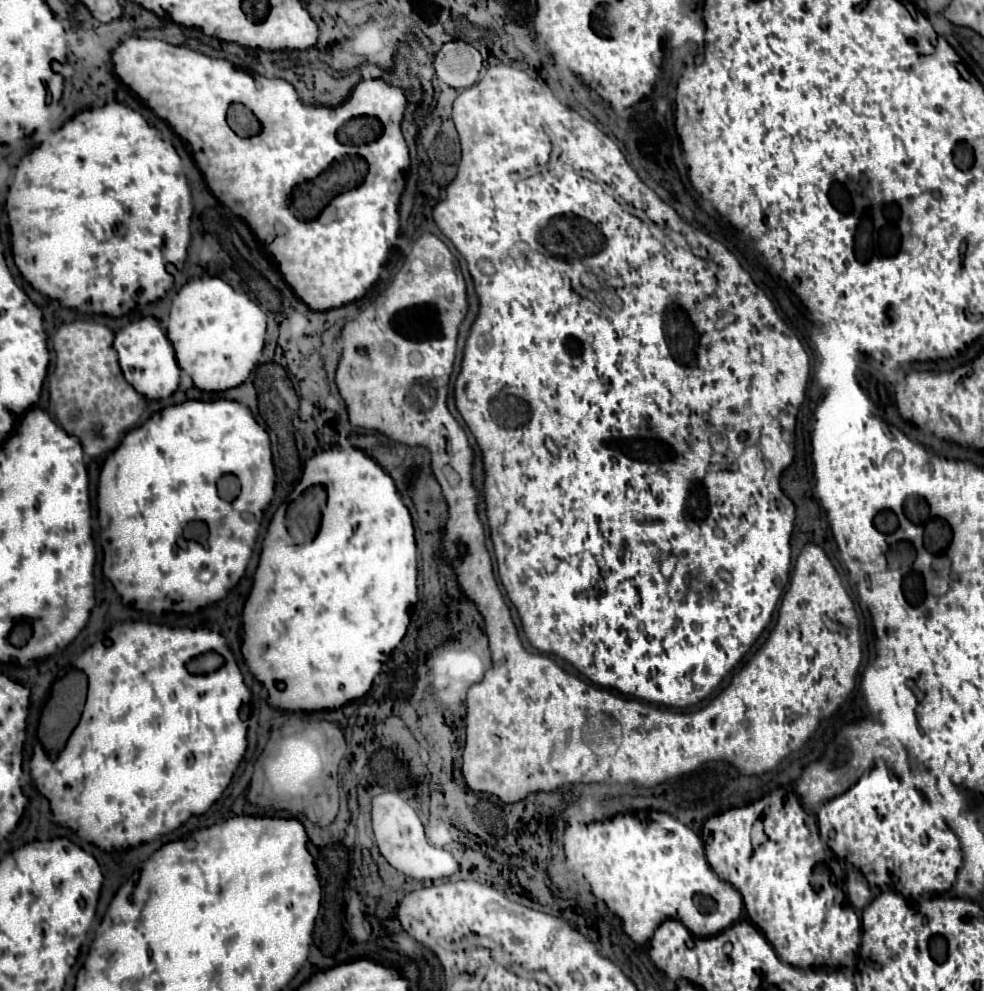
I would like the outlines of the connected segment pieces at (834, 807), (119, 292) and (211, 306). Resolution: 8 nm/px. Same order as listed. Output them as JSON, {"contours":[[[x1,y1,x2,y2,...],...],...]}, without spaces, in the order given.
{"contours":[[[875,761,869,773,865,773,853,787,845,793,825,801,817,813,821,839,829,849,839,857,851,861,867,879,871,887,899,891,905,897,923,897,923,895,941,895,947,893,957,877,961,865,961,843,959,837,947,827,939,815,939,801,935,785,929,785,919,773,901,779,891,771,889,761]],[[121,103,81,111,53,137,49,145,21,159,7,195,17,269,37,291,83,313,119,317,131,307,159,301,173,287,169,265,183,267,191,239,191,191,175,147,161,139,143,115]],[[201,277,193,279,175,295,169,313,169,341,177,353,177,361,183,371,187,371,195,383,195,387,203,391,227,391,241,385,265,347,265,331,267,331,267,317,263,309,243,291,235,291,229,283,219,277]]]}

